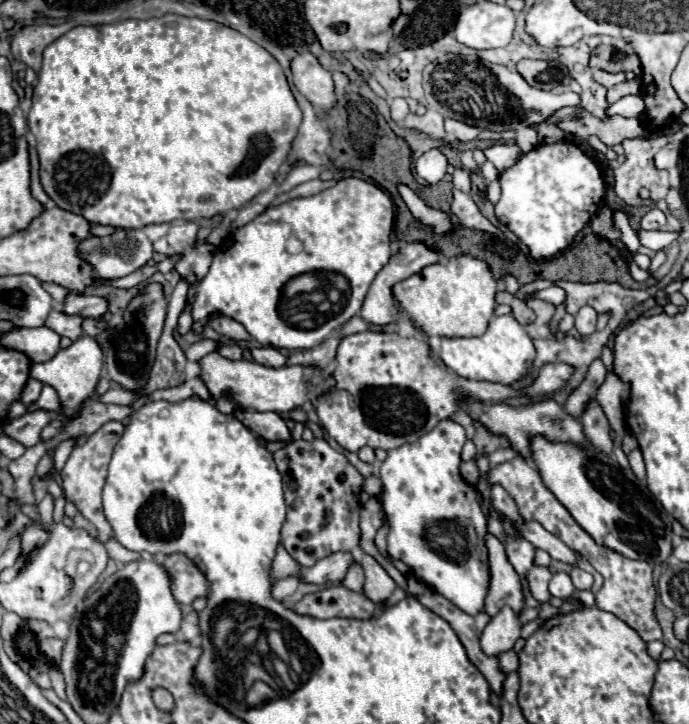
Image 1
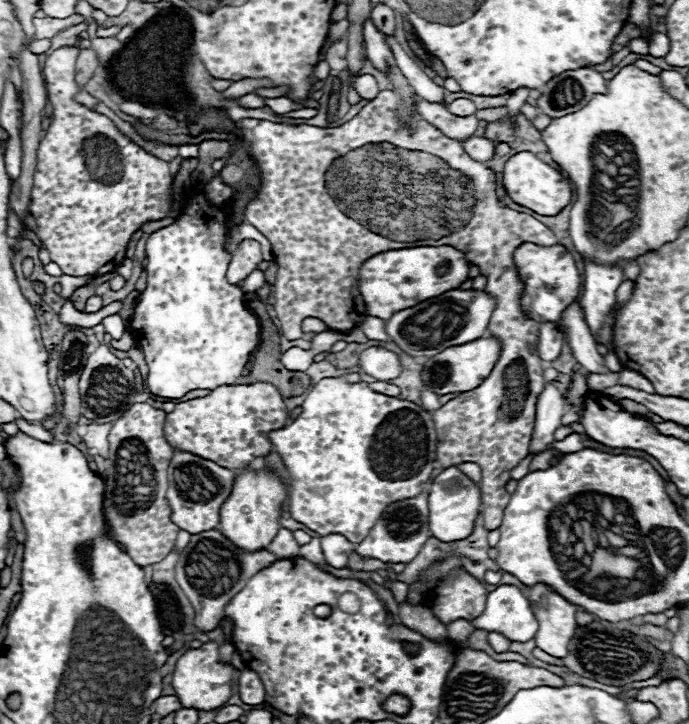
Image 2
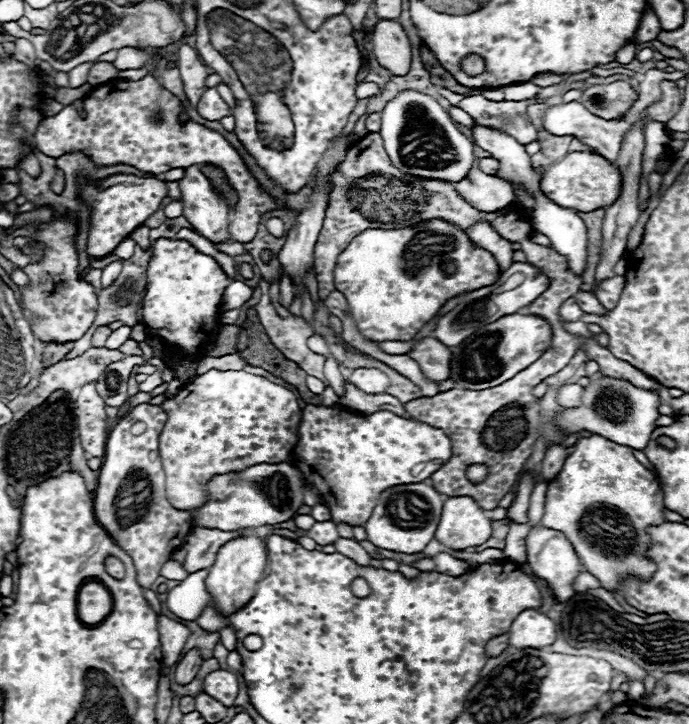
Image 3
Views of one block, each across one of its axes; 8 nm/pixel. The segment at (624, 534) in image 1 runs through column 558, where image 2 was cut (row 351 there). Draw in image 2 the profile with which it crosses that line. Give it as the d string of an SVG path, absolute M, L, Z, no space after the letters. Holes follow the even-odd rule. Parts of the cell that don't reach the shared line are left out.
M494 336L478 338L460 346L450 346L444 352L428 358L428 362L424 364L424 370L422 370L424 386L438 396L450 394L450 392L468 392L480 386L482 380L492 372L496 360L500 358L500 352L502 352L502 344Z

